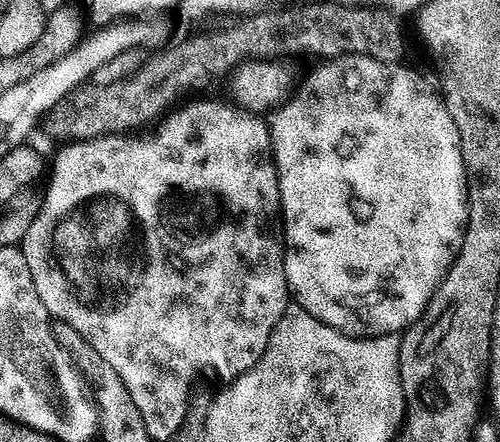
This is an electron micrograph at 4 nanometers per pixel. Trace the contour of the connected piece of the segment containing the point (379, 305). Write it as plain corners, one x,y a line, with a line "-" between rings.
336,56
323,59
306,77
301,77
300,83
293,89
292,95
269,117
268,127
270,129
270,150
274,153
274,165
278,171
278,185
280,186
280,202
282,210
280,219
282,222
282,231
284,233
284,247
286,257
284,258
284,274
286,275
286,284
290,288
290,295
293,303
301,306
305,312
312,314
320,322
332,326
336,330
343,332
345,336
392,336
401,334
415,324
422,317
423,310
430,304
430,299
434,296
434,291
440,286
444,274
449,270
450,263
454,260
454,255
458,252
458,247
462,241
462,235
466,229
466,182
468,173
462,162
462,151
460,150
460,134
458,128
452,122
448,114
446,104
441,95
433,87
426,85
426,80
422,76
417,76
410,68
405,68
402,62
387,62
377,60
371,56

